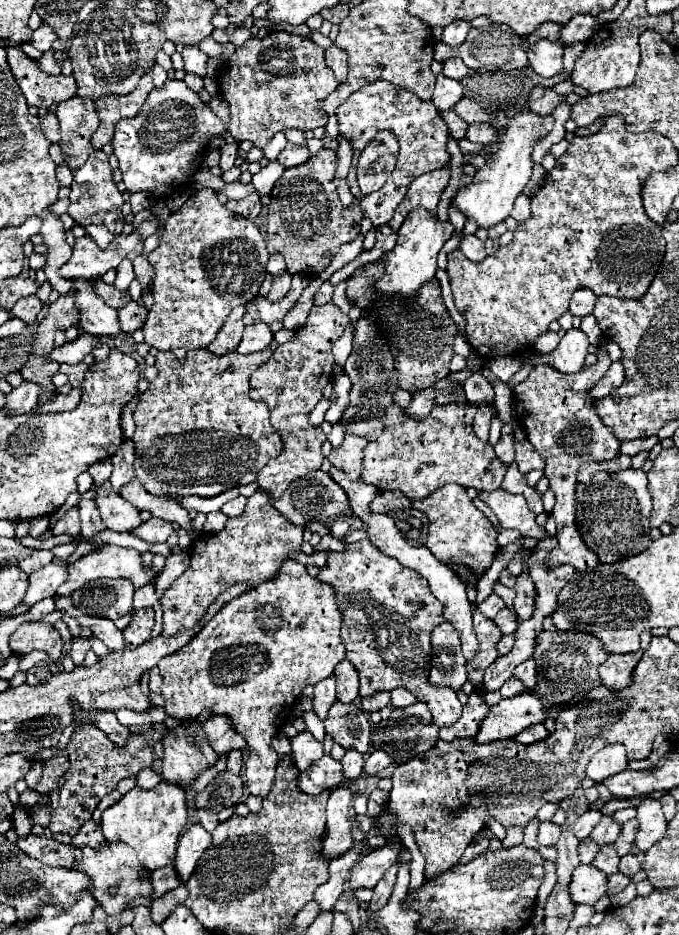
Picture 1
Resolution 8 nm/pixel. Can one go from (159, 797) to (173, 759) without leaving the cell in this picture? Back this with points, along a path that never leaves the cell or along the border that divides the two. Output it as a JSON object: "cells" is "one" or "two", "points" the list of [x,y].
{"cells":"two","points":[[162,780],[167,783],[172,783],[172,786],[181,786],[185,789]]}

